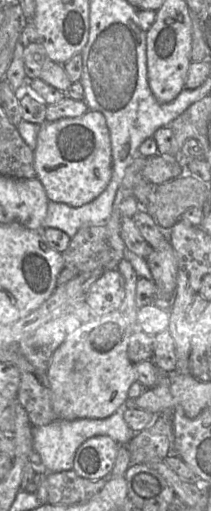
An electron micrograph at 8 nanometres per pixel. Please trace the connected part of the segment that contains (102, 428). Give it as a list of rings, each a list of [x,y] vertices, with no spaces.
[[[119,408],[114,414],[103,419],[55,420],[48,425],[32,429],[33,449],[40,455],[42,467],[48,473],[73,470],[75,453],[89,438],[108,436],[120,445],[128,445],[135,434],[124,420],[123,408]]]

